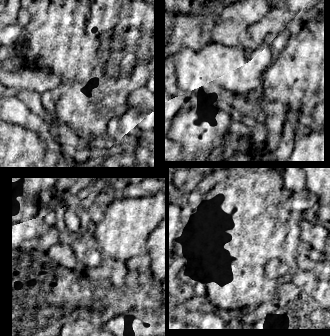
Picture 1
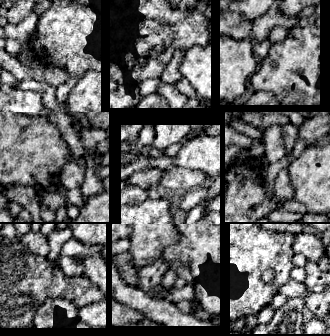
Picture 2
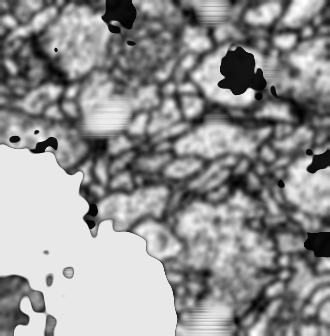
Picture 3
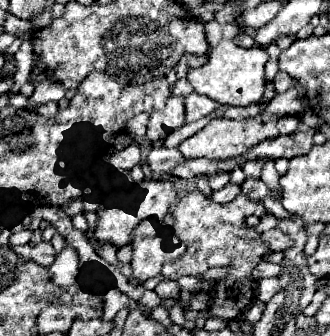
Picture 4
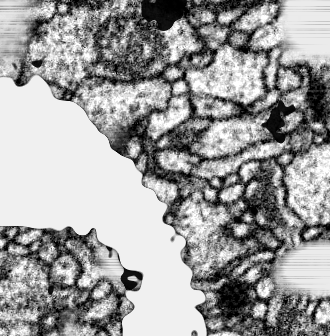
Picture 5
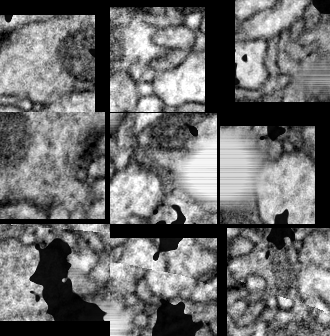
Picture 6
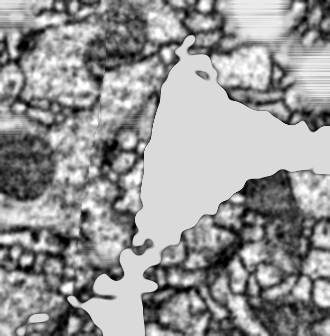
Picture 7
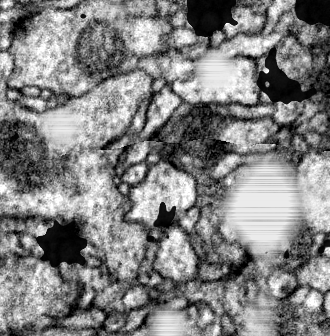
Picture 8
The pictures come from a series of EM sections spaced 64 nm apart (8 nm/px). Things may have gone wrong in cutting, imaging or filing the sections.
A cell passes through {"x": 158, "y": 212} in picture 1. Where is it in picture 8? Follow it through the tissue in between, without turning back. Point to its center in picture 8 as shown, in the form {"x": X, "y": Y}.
{"x": 167, "y": 190}

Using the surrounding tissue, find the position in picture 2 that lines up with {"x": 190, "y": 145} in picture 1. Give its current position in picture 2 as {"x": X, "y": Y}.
{"x": 195, "y": 171}

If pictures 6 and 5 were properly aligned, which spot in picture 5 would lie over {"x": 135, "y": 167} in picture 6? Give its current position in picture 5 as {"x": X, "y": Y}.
{"x": 154, "y": 171}

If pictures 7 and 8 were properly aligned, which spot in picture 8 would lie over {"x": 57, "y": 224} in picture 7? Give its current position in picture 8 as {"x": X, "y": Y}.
{"x": 69, "y": 209}

